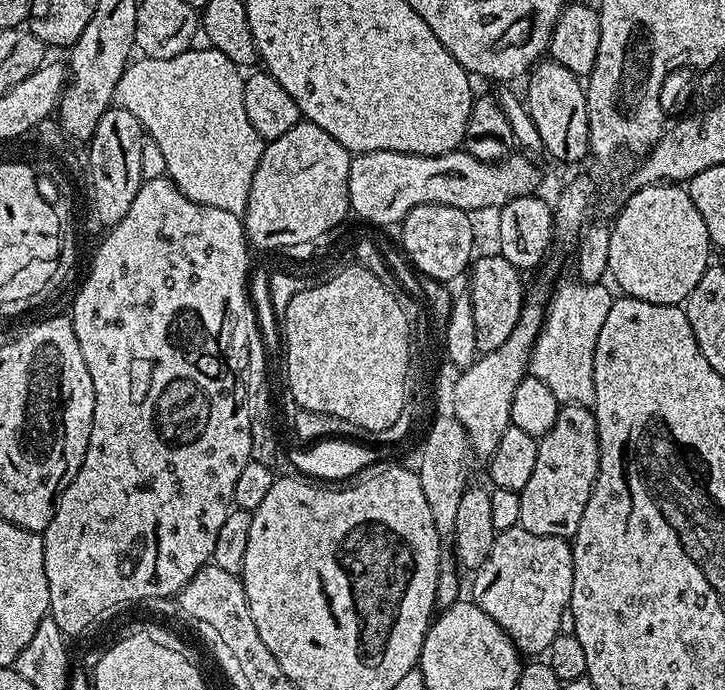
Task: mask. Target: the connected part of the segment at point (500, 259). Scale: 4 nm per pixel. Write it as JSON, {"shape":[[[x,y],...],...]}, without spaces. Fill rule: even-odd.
{"shape":[[[504,256],[475,257],[470,265],[472,285],[466,288],[466,293],[473,302],[474,325],[477,330],[477,353],[493,352],[510,338],[514,326],[520,317],[524,305],[526,287],[521,269],[506,262]]]}

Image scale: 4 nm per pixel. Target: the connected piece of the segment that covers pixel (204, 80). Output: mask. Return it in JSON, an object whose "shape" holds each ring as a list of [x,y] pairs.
{"shape":[[[193,46],[174,58],[133,59],[124,69],[122,78],[112,95],[115,107],[130,110],[143,126],[147,139],[153,140],[166,158],[166,175],[173,180],[194,202],[202,206],[214,206],[218,210],[230,210],[230,214],[243,217],[246,202],[250,198],[250,182],[254,182],[254,170],[264,153],[266,141],[250,126],[246,118],[244,97],[245,73],[230,62],[222,50],[211,46]]]}

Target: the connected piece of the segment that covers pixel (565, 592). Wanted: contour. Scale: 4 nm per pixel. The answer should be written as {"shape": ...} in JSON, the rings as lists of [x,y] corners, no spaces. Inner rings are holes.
{"shape":[[[519,526],[497,532],[490,554],[473,576],[471,599],[508,632],[521,653],[529,652],[532,658],[547,653],[558,635],[562,614],[568,611],[574,586],[571,543],[563,536],[530,534]]]}

